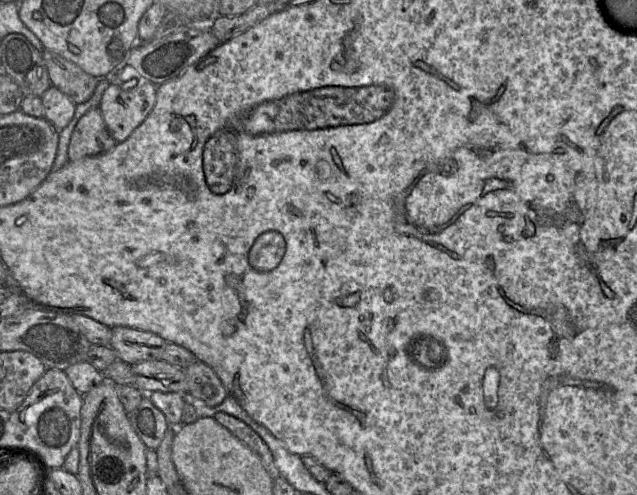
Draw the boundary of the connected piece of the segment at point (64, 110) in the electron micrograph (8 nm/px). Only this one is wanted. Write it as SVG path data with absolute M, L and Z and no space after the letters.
M51 85L42 95L44 116L58 130L72 120L76 104L62 91Z

